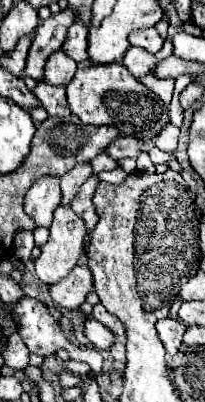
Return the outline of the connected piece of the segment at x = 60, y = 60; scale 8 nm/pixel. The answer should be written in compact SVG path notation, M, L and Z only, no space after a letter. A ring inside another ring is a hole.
M60 49L60 51L54 53L54 57L50 57L50 59L46 61L42 81L48 83L48 85L56 85L56 87L68 85L68 83L72 81L74 73L76 73L76 67L78 67L78 65L76 65L74 61L70 61L70 57L66 57L66 55L62 53L62 49Z

